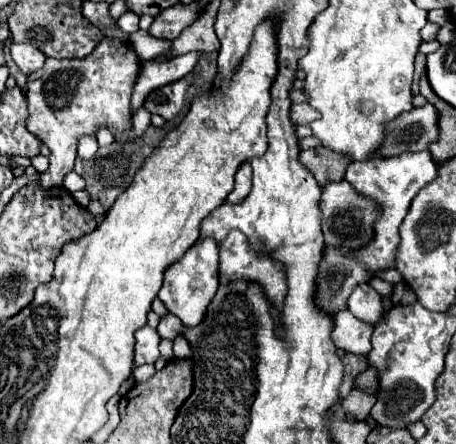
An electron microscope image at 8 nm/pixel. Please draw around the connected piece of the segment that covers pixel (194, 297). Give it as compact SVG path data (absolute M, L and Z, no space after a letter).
M205 238L203 242L193 244L183 258L173 262L163 276L163 286L159 290L159 298L163 300L165 308L175 314L183 324L195 326L203 320L205 310L213 298L213 294L219 288L219 248L217 242L211 238Z

